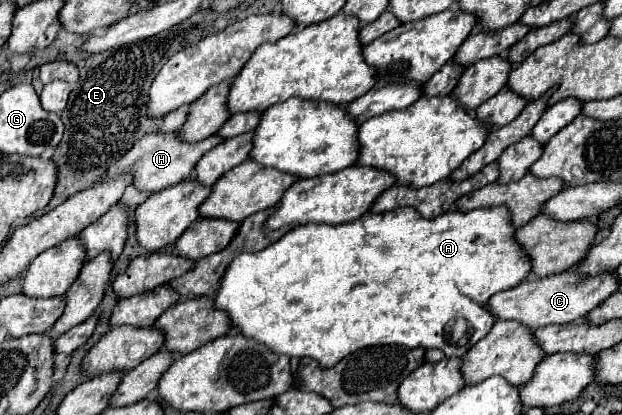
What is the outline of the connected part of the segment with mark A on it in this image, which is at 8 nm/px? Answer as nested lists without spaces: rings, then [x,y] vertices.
[[[398,208],[392,212],[362,216],[354,222],[344,222],[338,226],[328,224],[310,224],[288,230],[278,242],[262,252],[242,252],[232,260],[228,270],[220,280],[220,288],[214,296],[214,310],[224,310],[230,318],[232,330],[270,348],[274,354],[286,354],[290,358],[312,358],[320,368],[336,366],[344,356],[368,348],[368,346],[386,346],[398,344],[406,348],[440,348],[448,358],[462,358],[494,324],[494,318],[486,310],[486,302],[492,294],[508,290],[520,284],[530,274],[530,262],[524,256],[522,248],[514,242],[514,228],[510,226],[510,214],[506,208],[478,208],[470,212],[446,212],[432,220],[422,218],[414,208]]]

